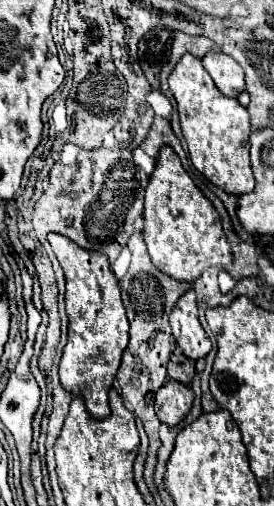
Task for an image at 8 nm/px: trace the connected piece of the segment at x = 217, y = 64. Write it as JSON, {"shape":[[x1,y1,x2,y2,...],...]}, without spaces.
{"shape":[[210,52,202,58,202,64,222,94,238,98,244,90,244,70,234,58,224,52]]}

